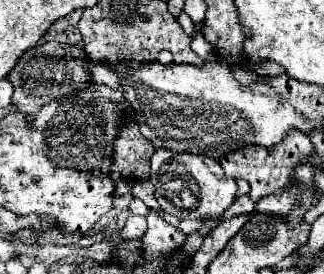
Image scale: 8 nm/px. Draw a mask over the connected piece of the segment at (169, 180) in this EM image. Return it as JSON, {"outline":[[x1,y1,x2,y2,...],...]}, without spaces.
{"outline":[[156,150,152,154,150,182,156,188,156,200,162,212,188,220,218,216,236,198,236,182,226,178,216,158,206,154,176,154,174,150]]}

